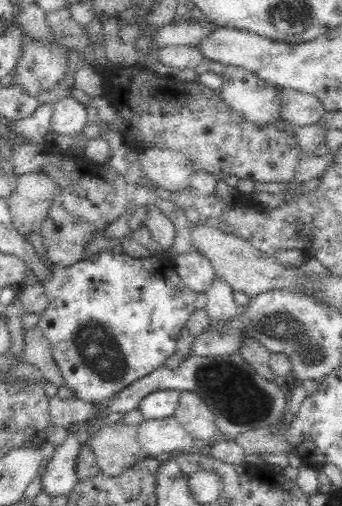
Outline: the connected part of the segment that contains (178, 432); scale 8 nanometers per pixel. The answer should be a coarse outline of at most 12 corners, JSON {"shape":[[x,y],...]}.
{"shape":[[174,415],[143,420],[137,440],[149,457],[196,450]]}

